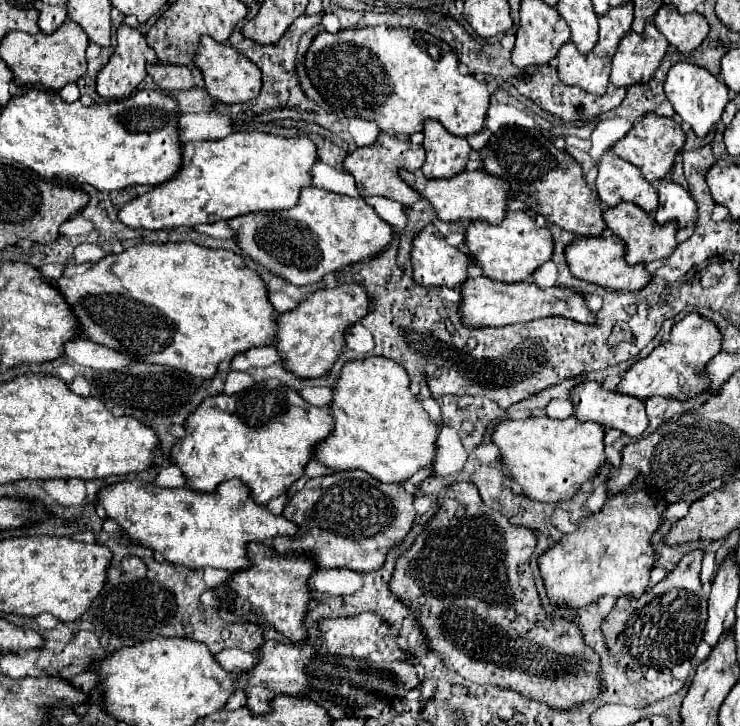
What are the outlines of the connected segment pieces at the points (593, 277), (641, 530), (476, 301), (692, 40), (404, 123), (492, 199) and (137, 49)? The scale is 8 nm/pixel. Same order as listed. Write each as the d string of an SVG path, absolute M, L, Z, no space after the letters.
M581 236L581 238L575 238L565 248L565 260L567 260L567 266L569 266L569 270L571 270L571 274L575 278L597 284L597 286L603 286L607 290L635 292L635 290L645 288L649 284L649 280L651 280L651 276L645 272L645 266L643 264L629 266L623 260L623 252L625 252L623 240L617 238L617 236L609 236L609 238L603 238L603 236L587 236L587 238L583 238Z
M631 486L631 488L615 494L615 498L611 496L597 514L591 514L585 520L581 520L581 524L577 526L575 532L565 534L555 546L547 548L537 560L549 602L553 606L565 604L565 606L577 610L577 608L589 606L591 602L595 602L603 596L615 596L615 598L625 596L625 598L637 600L645 592L645 588L649 584L649 570L655 564L655 552L649 546L649 540L651 540L651 534L661 524L663 510L665 510L663 502L653 500L647 492L635 490Z
M485 276L467 278L461 286L461 302L459 316L465 328L483 328L483 326L509 326L517 322L529 322L545 316L563 316L577 320L581 324L591 324L593 312L585 306L583 296L573 288L539 288L533 282L517 282L517 284L499 284L495 280L487 280Z
M663 4L653 22L659 32L671 42L671 46L675 46L683 54L695 50L711 30L703 14L679 14L677 8L671 8L671 4Z
M381 24L363 30L349 28L337 34L323 30L313 38L305 54L305 68L315 90L333 110L341 110L347 118L357 116L371 120L381 128L381 132L389 132L393 136L411 136L413 132L421 132L427 118L439 120L455 136L475 134L483 128L491 100L485 82L459 74L457 56L451 52L447 42L413 28L389 28Z
M405 168L399 170L399 176L411 188L417 188L421 182L421 196L431 202L435 214L443 222L457 222L457 220L483 220L489 224L499 224L505 218L505 204L509 198L507 182L499 180L497 176L489 176L483 170L475 172L459 172L447 180L427 180L425 176L415 176Z
M121 24L117 28L117 48L97 74L99 96L111 100L131 96L147 76L147 52L145 36Z

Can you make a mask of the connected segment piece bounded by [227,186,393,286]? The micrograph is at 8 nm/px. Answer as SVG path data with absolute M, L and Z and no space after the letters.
M315 186L301 190L295 208L245 214L231 218L227 224L235 232L239 248L253 262L295 286L319 282L325 274L337 272L341 266L375 256L393 238L391 226L377 216L365 198L351 198Z

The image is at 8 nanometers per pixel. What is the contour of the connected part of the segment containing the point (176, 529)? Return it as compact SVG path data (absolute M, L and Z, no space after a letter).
M125 480L103 486L97 498L107 510L107 518L121 526L125 538L137 540L141 546L161 552L167 562L191 570L211 566L237 572L249 568L245 552L249 542L265 542L275 536L293 536L297 532L293 522L255 504L239 480L225 480L215 492L207 494L199 494L191 488L169 490L139 480Z

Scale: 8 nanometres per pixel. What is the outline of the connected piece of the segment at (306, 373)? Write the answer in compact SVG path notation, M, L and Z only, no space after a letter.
M339 284L337 288L323 288L311 292L303 302L297 304L291 312L283 312L277 316L277 344L275 348L285 354L283 366L287 372L293 372L297 378L319 378L327 374L327 370L333 366L335 358L345 346L345 330L359 322L367 314L367 292L359 284Z

